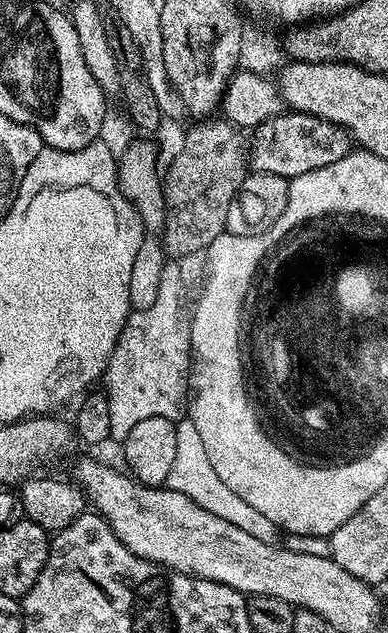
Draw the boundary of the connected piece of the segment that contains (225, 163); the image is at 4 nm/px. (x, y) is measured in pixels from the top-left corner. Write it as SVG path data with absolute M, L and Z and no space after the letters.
M199 120L194 123L195 131L188 136L183 142L183 147L179 150L179 155L171 162L171 167L166 167L165 170L165 181L163 182L163 196L167 199L167 219L165 220L165 226L162 232L163 248L167 251L168 255L175 260L184 260L190 254L195 254L198 252L205 252L213 244L213 240L217 240L217 236L221 236L225 233L229 226L229 219L233 214L233 207L236 205L239 189L241 184L247 178L249 173L249 142L246 137L242 138L240 127L232 125L231 122L227 120L221 120L221 122L211 122L215 120Z

